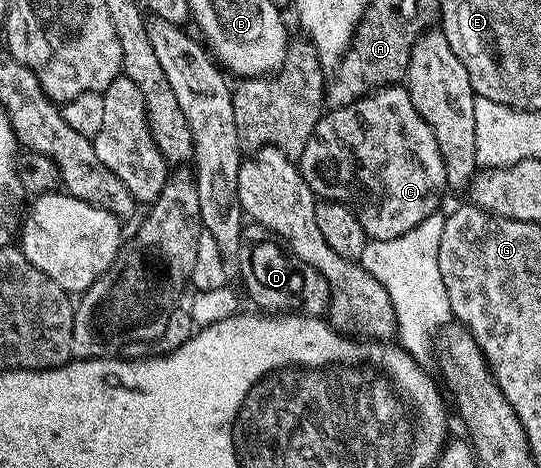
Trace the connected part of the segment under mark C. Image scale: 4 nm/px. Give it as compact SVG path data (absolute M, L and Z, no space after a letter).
M402 84L388 85L386 89L368 93L360 101L324 112L297 164L316 198L349 207L353 215L361 219L361 227L365 227L368 238L373 241L397 239L397 235L413 231L417 223L440 212L443 193L448 192L441 147L437 147L429 123L421 119L409 91Z

